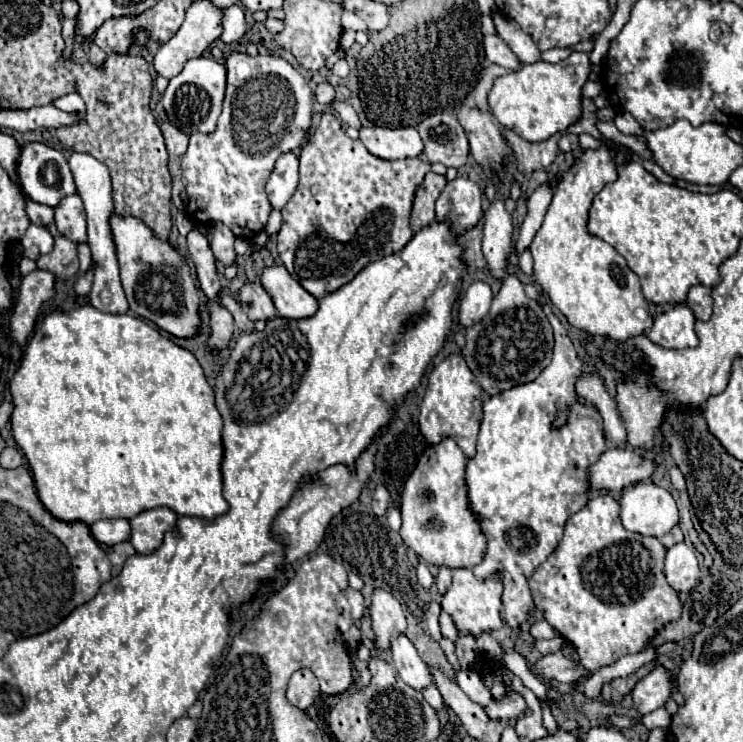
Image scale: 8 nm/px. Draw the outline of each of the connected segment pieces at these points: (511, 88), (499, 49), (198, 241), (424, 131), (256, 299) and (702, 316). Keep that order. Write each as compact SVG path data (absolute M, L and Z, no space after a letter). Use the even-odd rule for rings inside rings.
M574 51L568 59L560 63L532 63L522 65L520 71L508 73L494 81L494 87L488 95L492 115L512 129L522 139L538 143L550 135L564 133L574 125L582 115L582 89L590 77L590 53Z
M496 35L484 36L484 51L485 58L500 67L506 67L506 69L520 69L520 63L516 59L516 55L506 47L506 43L496 37Z
M192 229L188 233L188 251L190 251L190 259L194 261L194 267L196 267L200 289L204 291L204 295L210 301L216 299L216 295L220 291L220 281L216 275L216 261L214 261L214 255L210 251L206 237L198 229Z
M436 113L418 125L424 143L424 155L430 163L462 167L468 159L468 139L452 113Z
M246 283L240 289L240 305L252 321L268 321L276 317L276 307L260 283Z
M694 285L688 291L686 305L694 311L694 317L700 321L708 321L712 315L712 297L710 297L710 287L704 285Z

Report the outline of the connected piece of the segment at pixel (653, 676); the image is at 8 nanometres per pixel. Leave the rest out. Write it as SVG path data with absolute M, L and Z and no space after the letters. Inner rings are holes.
M664 667L652 669L632 689L632 701L638 715L648 715L662 707L670 697L670 671Z

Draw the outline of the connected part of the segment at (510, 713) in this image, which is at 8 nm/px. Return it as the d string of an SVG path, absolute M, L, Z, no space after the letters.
M506 689L504 695L500 699L492 699L484 707L484 711L494 721L514 721L528 711L528 705L520 693L516 693L514 689Z

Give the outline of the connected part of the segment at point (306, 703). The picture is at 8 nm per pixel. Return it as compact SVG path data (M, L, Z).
M298 669L290 677L286 697L294 707L308 709L314 703L314 699L318 697L318 693L320 693L318 681L316 681L316 677L314 677L314 673L310 669Z

